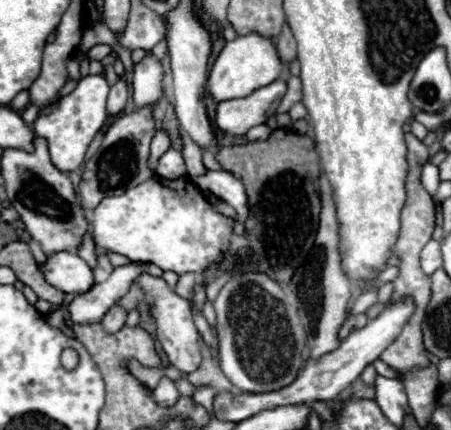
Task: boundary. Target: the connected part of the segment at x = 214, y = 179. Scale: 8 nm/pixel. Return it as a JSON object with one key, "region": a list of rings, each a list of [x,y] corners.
{"region":[[[208,171],[206,175],[196,177],[194,183],[204,193],[214,193],[216,197],[224,199],[230,207],[234,207],[240,221],[248,217],[248,195],[244,191],[242,181],[238,181],[234,175],[226,171]]]}

